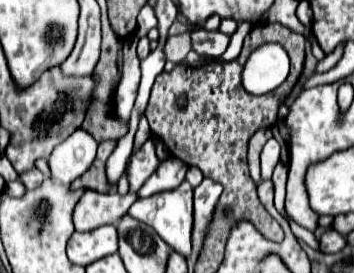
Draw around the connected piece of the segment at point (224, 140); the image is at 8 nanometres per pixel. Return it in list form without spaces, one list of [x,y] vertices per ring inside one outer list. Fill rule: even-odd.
[[[258,22],[252,26],[250,34],[244,38],[242,54],[234,62],[212,62],[198,70],[176,66],[172,72],[162,72],[156,78],[158,94],[150,94],[150,102],[146,108],[146,118],[150,122],[152,134],[164,140],[170,154],[180,158],[188,166],[198,166],[206,178],[212,178],[214,182],[224,186],[218,208],[220,210],[230,208],[232,222],[220,226],[218,230],[212,230],[206,236],[208,248],[214,248],[216,256],[222,256],[226,236],[230,234],[232,224],[236,224],[238,220],[252,222],[256,230],[274,242],[281,242],[284,238],[281,226],[270,216],[256,196],[256,182],[248,174],[246,148],[248,148],[250,136],[258,128],[272,126],[276,122],[278,106],[282,104],[286,94],[292,90],[292,86],[296,84],[302,72],[304,44],[306,44],[306,38],[302,34],[296,34],[278,22]],[[264,42],[280,42],[284,46],[284,50],[290,56],[290,76],[274,92],[268,92],[264,96],[252,96],[244,92],[240,84],[240,72],[244,68],[248,54]],[[180,92],[188,94],[188,108],[184,110],[176,108],[176,98],[180,96]]]

